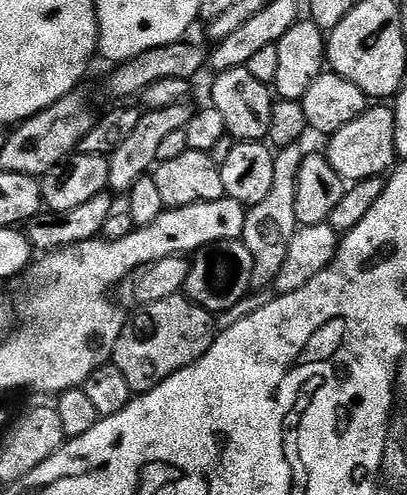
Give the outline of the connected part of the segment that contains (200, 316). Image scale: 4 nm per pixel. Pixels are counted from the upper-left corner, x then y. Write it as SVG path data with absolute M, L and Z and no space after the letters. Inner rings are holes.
M181 293L149 302L131 314L134 315L127 322L125 319L124 325L119 329L112 364L120 368L120 372L124 372L124 380L128 380L135 395L154 390L176 371L200 361L210 351L210 345L216 337L215 315Z

